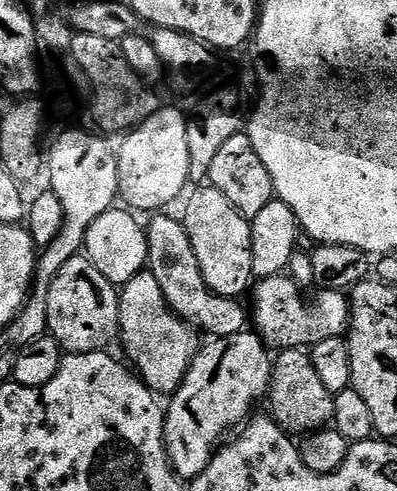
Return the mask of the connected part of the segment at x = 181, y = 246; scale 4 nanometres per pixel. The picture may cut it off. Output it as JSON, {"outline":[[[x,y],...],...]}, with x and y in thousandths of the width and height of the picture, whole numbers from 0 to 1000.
{"outline":[[[443,454],[436,466],[403,466],[373,487],[370,546],[398,568],[398,585],[408,585],[408,601],[418,601],[418,617],[461,654],[486,670],[524,682],[577,686],[617,676],[627,660],[630,637],[605,623],[602,611],[579,605],[552,605],[519,585],[519,568],[509,568],[509,544],[499,544],[499,519],[489,519],[489,503],[479,497],[479,479],[469,479],[461,456]]]}

